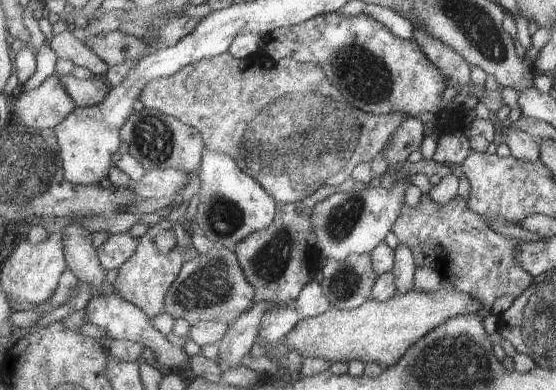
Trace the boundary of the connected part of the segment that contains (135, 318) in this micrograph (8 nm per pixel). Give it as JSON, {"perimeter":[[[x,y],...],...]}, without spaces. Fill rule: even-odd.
{"perimeter":[[[109,290],[102,295],[94,295],[86,305],[85,320],[98,325],[108,337],[116,340],[125,340],[138,343],[139,345],[150,348],[158,354],[157,361],[168,368],[188,368],[190,367],[190,356],[182,348],[172,346],[168,342],[165,334],[158,328],[154,328],[152,320],[144,310],[135,306],[133,303],[122,299],[120,295]]]}

